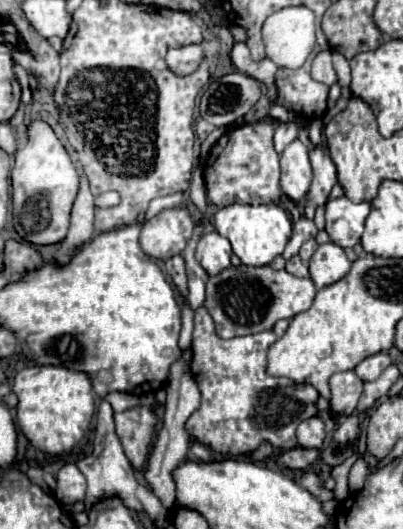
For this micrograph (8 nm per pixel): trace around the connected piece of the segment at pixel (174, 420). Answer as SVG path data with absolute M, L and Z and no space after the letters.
M182 355L178 357L178 361L174 361L174 365L170 367L170 375L166 379L166 403L164 403L164 421L162 421L162 429L158 433L156 445L148 457L146 469L144 469L144 479L148 483L148 487L152 489L152 493L162 501L162 505L166 505L166 509L172 509L174 501L176 501L176 485L172 479L172 471L184 461L186 451L188 451L188 433L186 433L186 419L198 409L200 405L200 391L194 383L194 377L188 369L188 363L182 359Z

